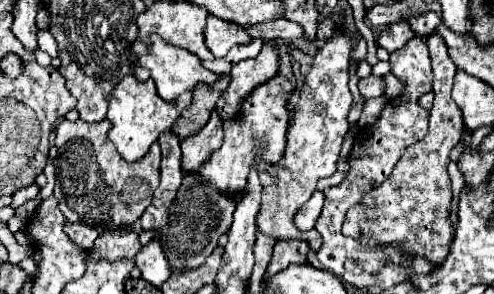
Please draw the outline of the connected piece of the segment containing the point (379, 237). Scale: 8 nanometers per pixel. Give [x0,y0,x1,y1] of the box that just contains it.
[344,34,462,268]

